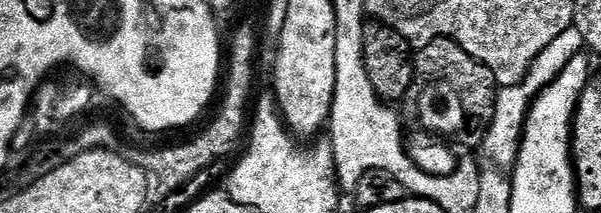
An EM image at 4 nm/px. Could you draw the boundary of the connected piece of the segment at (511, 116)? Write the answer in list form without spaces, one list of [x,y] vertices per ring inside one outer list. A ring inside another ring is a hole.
[[[571,26],[560,34],[555,42],[544,48],[533,62],[529,74],[515,87],[504,87],[499,89],[495,112],[491,124],[481,137],[482,154],[489,161],[488,164],[509,171],[518,160],[519,146],[522,139],[522,128],[526,124],[526,115],[529,112],[533,99],[543,89],[563,72],[568,62],[578,56],[585,47],[583,35],[578,28]]]

